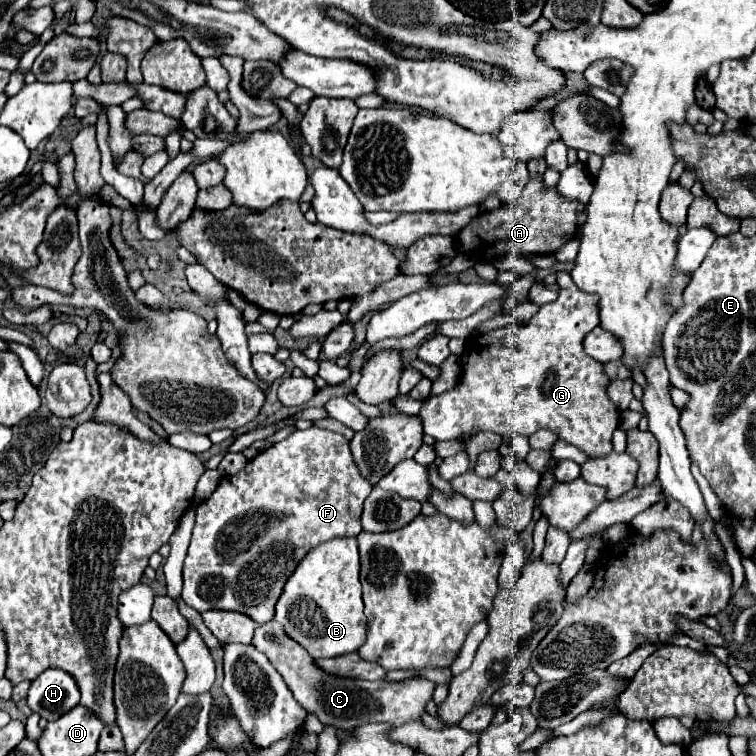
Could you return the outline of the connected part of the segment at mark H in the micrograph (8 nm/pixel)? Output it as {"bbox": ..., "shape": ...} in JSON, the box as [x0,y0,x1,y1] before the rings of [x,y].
{"bbox":[26,669,80,721],"shape":[[[48,669],[32,681],[26,699],[34,713],[46,721],[56,721],[78,705],[80,691],[74,677],[58,669]]]}

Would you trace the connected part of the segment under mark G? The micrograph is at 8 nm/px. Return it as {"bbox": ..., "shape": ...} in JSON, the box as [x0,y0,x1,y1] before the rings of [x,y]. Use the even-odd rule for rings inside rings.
{"bbox":[418,273,620,459],"shape":[[[556,273],[556,279],[558,279],[558,285],[560,285],[558,299],[554,303],[548,303],[548,305],[540,307],[540,311],[528,323],[512,323],[512,325],[506,325],[502,329],[494,329],[494,331],[488,331],[488,333],[482,333],[482,335],[474,335],[474,337],[470,335],[466,339],[466,347],[464,347],[464,353],[462,353],[462,375],[460,375],[458,383],[450,391],[444,391],[440,395],[430,395],[428,399],[424,399],[424,405],[422,405],[420,413],[418,413],[418,417],[422,421],[424,433],[432,435],[436,441],[450,441],[450,439],[460,439],[460,437],[466,437],[466,435],[472,435],[472,433],[482,433],[482,431],[496,433],[496,435],[502,435],[502,437],[514,437],[514,435],[530,437],[532,433],[536,433],[540,429],[550,429],[550,431],[558,433],[560,439],[564,439],[570,445],[578,447],[580,451],[588,453],[590,459],[596,459],[596,457],[612,453],[612,433],[618,427],[620,411],[618,411],[616,403],[606,393],[606,389],[610,385],[610,379],[604,373],[604,365],[598,363],[596,359],[592,359],[590,355],[586,355],[586,351],[582,347],[584,337],[600,323],[600,317],[598,317],[598,297],[592,295],[592,293],[580,291],[568,273]]]}

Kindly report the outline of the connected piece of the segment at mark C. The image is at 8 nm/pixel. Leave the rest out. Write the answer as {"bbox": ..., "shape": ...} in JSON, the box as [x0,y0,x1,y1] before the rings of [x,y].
{"bbox":[252,621,434,733],"shape":[[[268,621],[256,627],[252,645],[262,651],[274,669],[284,677],[284,683],[296,697],[296,701],[312,715],[316,715],[324,725],[336,727],[340,733],[356,729],[366,723],[390,723],[404,725],[408,721],[418,721],[424,713],[424,705],[432,699],[434,683],[428,679],[406,679],[398,683],[390,681],[364,681],[348,679],[322,671],[316,661],[306,653],[302,645],[290,639],[278,621]]]}

